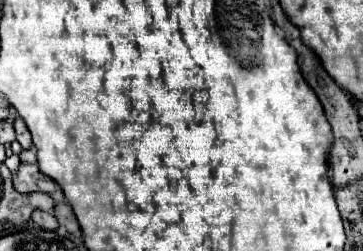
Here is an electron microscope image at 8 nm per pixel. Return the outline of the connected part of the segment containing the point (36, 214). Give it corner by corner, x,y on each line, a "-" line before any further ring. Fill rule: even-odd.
33,211
31,219
35,221
35,225
39,225
39,227
43,227
43,229
53,229
53,231
55,231
55,229
59,227
55,215
53,215
53,213
47,213
47,211

